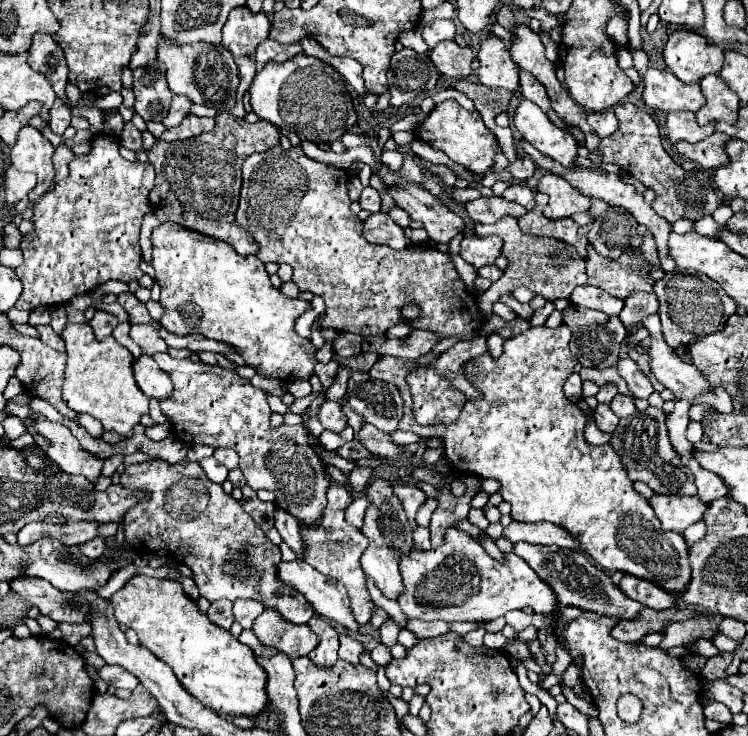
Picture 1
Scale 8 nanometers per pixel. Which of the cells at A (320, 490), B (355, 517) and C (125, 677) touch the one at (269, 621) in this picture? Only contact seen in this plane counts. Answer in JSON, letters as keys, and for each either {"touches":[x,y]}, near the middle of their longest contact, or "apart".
{"A":"apart","B":"apart","C":"apart"}

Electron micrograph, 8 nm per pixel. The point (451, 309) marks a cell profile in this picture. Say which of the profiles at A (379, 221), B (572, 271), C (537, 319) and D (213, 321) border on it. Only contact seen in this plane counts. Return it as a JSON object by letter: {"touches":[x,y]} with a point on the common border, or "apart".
{"A":{"touches":[380,244]},"B":{"touches":[477,303]},"C":"apart","D":{"touches":[260,259]}}

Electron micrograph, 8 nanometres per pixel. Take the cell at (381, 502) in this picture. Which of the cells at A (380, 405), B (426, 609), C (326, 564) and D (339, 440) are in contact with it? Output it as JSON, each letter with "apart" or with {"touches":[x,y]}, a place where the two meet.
{"A":"apart","B":{"touches":[400,572]},"C":{"touches":[363,552]},"D":"apart"}

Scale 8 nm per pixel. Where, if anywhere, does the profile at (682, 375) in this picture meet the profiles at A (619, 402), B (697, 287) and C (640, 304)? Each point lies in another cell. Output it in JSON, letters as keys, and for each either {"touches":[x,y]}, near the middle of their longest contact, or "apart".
{"A":"apart","B":{"touches":[662,333]},"C":{"touches":[647,316]}}

